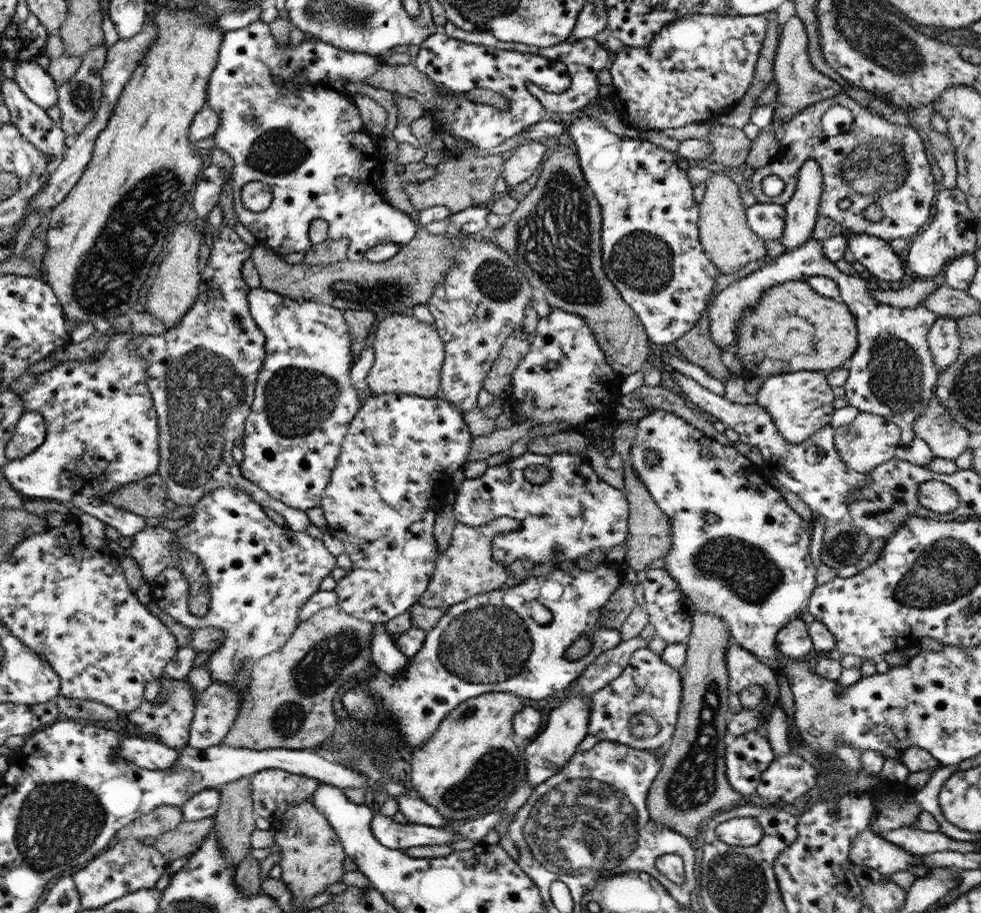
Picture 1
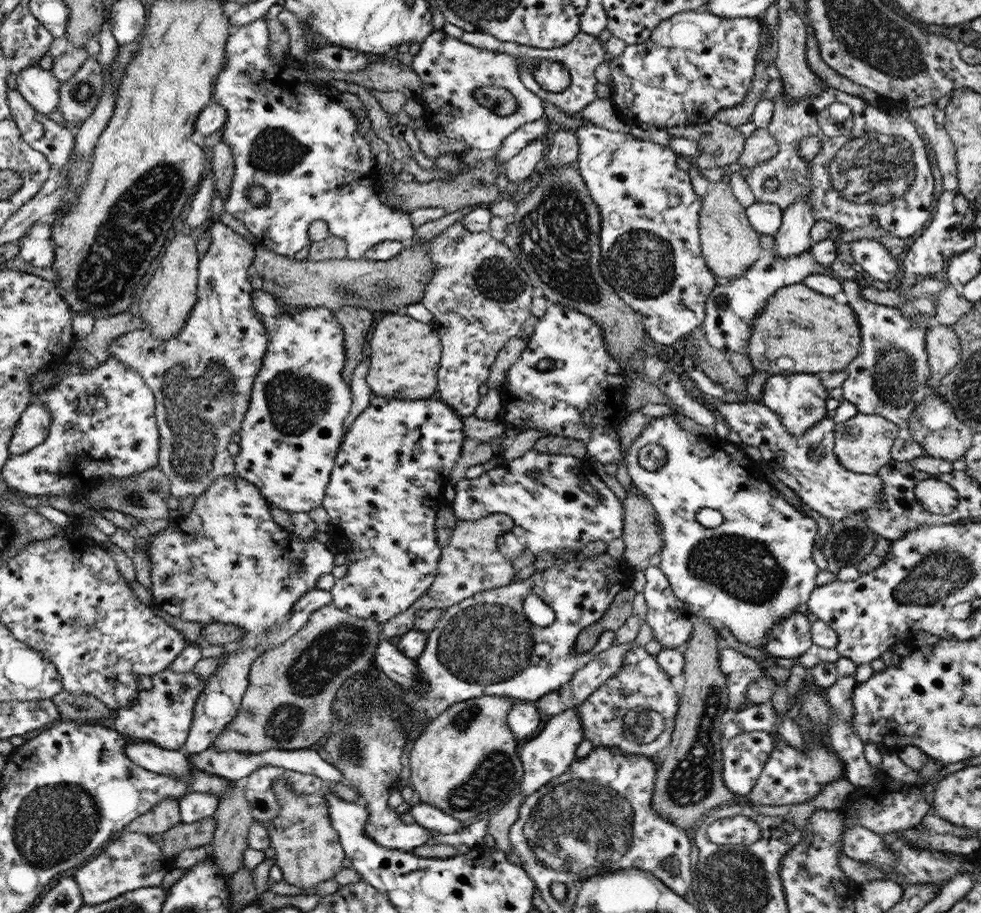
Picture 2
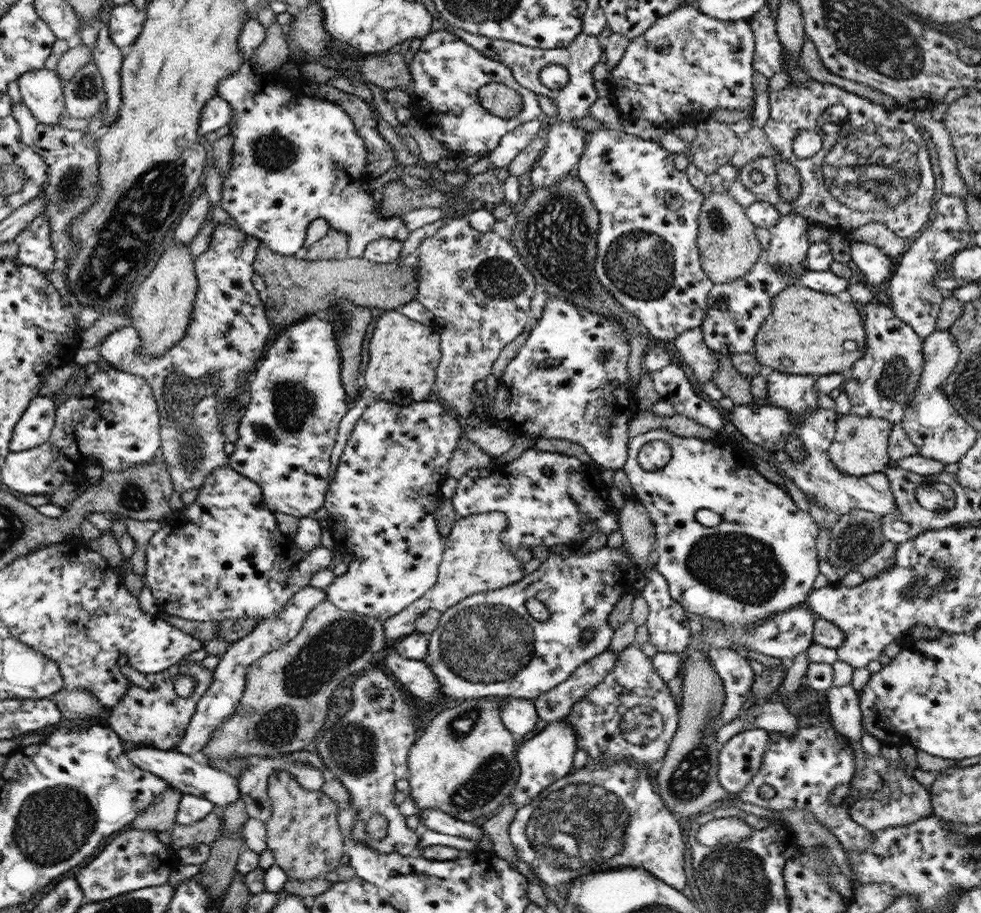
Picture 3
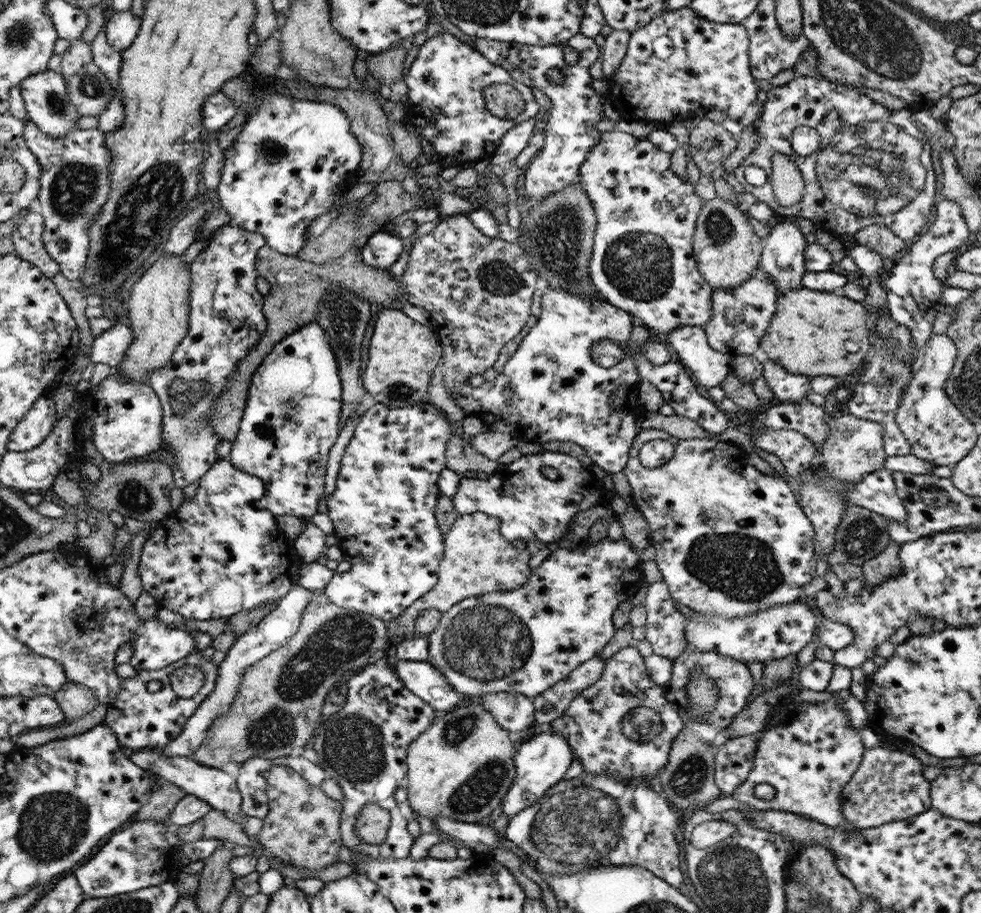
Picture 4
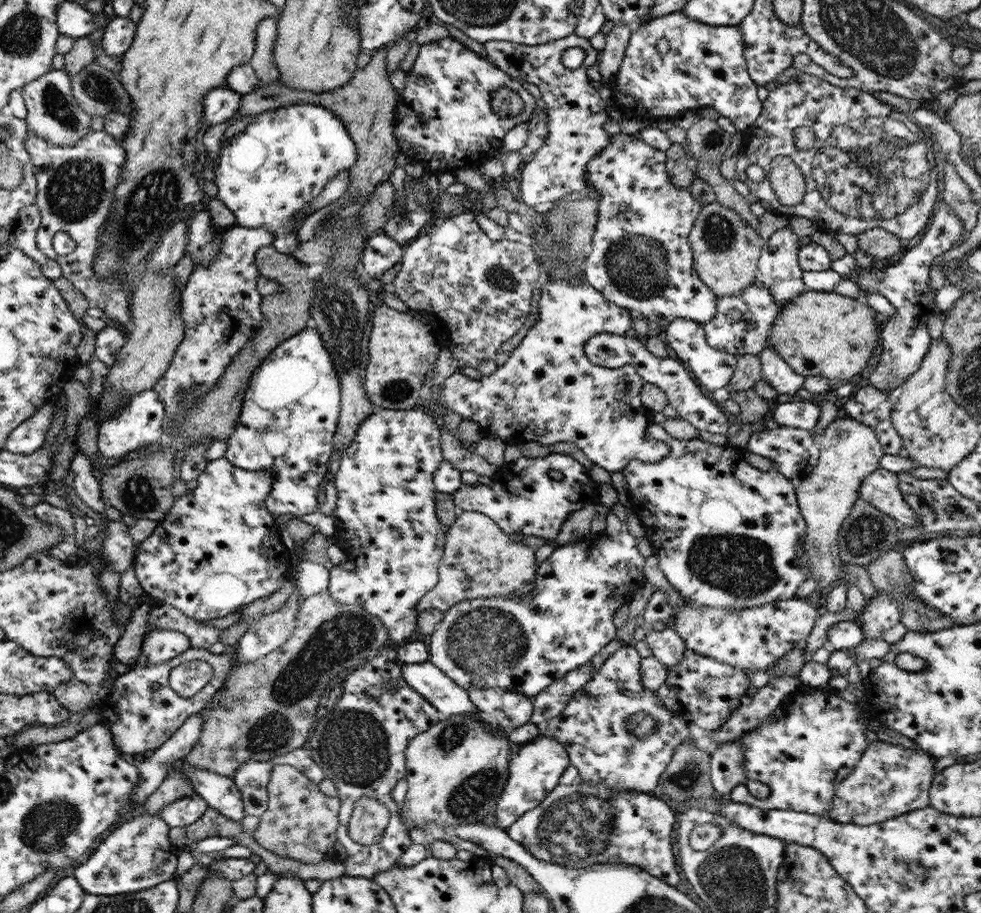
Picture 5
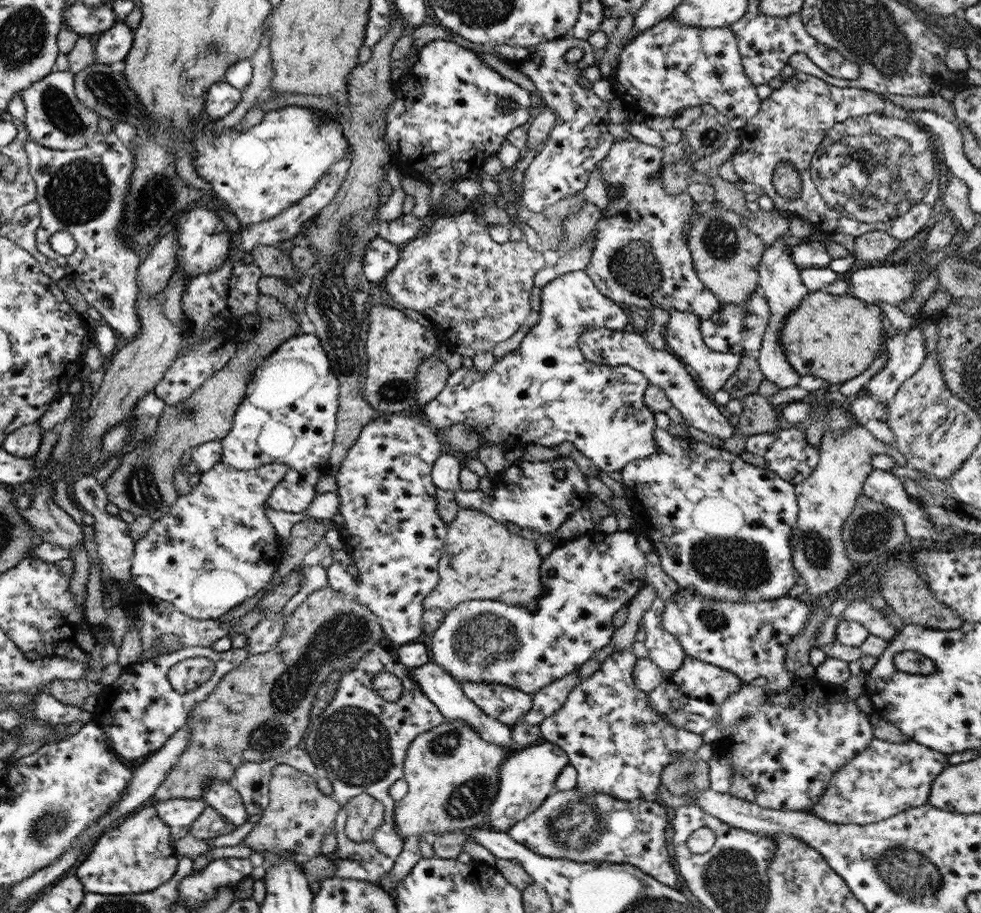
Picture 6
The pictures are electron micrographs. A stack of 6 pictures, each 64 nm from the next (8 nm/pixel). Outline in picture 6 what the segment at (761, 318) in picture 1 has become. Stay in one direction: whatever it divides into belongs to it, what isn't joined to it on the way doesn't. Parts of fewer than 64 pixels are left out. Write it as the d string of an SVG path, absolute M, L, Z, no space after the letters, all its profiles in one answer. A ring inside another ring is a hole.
M812 291L786 318L780 343L788 363L798 375L811 375L824 379L827 385L840 386L864 373L884 349L884 315L883 308L877 304L849 295Z

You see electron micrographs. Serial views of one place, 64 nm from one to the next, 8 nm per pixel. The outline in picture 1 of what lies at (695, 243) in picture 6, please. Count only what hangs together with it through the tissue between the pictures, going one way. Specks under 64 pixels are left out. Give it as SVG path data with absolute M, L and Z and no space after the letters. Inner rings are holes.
M715 173L705 181L706 190L699 208L699 240L704 254L720 274L732 274L737 270L766 256L764 241L750 228L746 218L746 207L740 198L740 190L733 180Z

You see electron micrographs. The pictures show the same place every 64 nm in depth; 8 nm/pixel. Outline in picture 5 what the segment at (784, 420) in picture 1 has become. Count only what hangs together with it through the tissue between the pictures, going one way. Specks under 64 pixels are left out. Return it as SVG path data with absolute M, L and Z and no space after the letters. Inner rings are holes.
M766 345L759 353L763 379L778 391L781 399L796 399L796 391L804 388L806 378L795 374L770 345Z

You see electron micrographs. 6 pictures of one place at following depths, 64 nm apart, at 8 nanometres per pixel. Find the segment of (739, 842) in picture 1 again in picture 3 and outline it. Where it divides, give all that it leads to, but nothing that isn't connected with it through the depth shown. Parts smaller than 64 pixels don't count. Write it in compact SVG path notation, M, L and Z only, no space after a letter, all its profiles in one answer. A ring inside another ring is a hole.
M715 818L698 827L696 841L701 846L715 846L729 842L740 842L752 836L752 828L740 818Z

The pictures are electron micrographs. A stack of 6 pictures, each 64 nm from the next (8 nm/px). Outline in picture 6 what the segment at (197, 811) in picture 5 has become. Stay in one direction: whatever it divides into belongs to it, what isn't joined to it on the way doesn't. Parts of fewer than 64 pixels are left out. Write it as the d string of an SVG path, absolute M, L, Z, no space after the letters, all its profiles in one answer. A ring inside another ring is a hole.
M173 798L156 801L152 806L167 824L177 830L183 826L190 827L206 808L206 802L203 798L198 800Z

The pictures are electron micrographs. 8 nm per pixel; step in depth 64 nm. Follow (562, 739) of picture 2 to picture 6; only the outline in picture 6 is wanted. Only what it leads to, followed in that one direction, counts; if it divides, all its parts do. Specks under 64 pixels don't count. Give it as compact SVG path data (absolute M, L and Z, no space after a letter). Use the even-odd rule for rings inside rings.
M546 740L510 753L499 767L498 793L490 805L490 827L507 833L516 822L532 814L550 794L557 791L556 778L568 764L566 752Z

